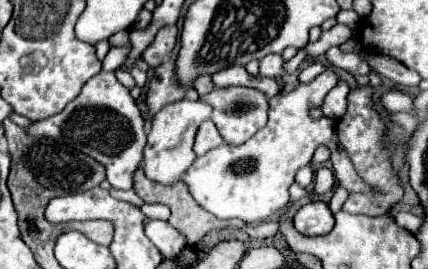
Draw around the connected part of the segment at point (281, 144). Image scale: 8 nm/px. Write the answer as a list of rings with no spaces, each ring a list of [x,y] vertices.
[[[326,68],[310,84],[298,84],[298,88],[290,94],[272,98],[268,124],[258,130],[248,142],[240,146],[222,144],[206,152],[202,158],[196,158],[184,176],[194,200],[216,218],[238,218],[248,224],[264,222],[290,202],[288,188],[294,184],[296,172],[310,164],[312,154],[320,144],[332,150],[332,164],[336,166],[338,182],[348,192],[364,190],[364,182],[354,172],[350,158],[346,156],[334,134],[334,120],[326,116],[320,120],[312,120],[308,116],[308,108],[312,104],[322,104],[324,96],[336,86],[336,82],[338,78],[334,70]]]

